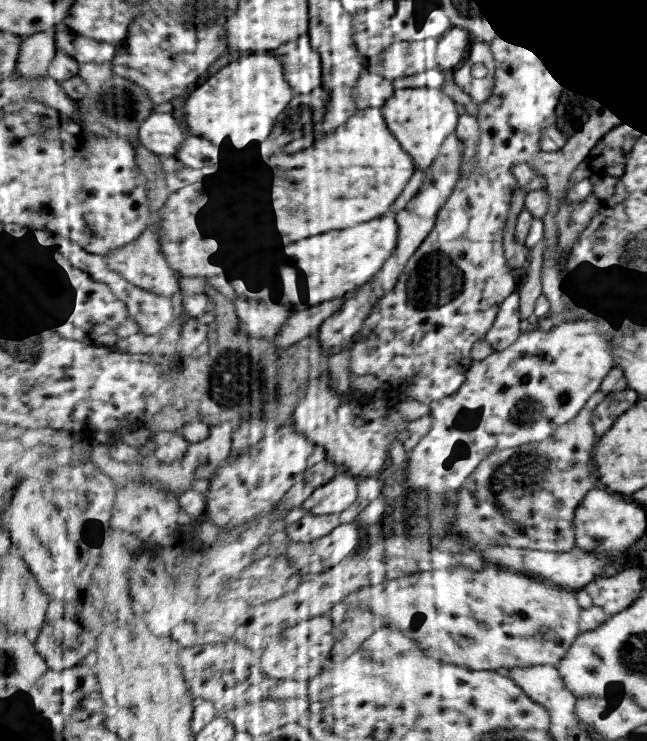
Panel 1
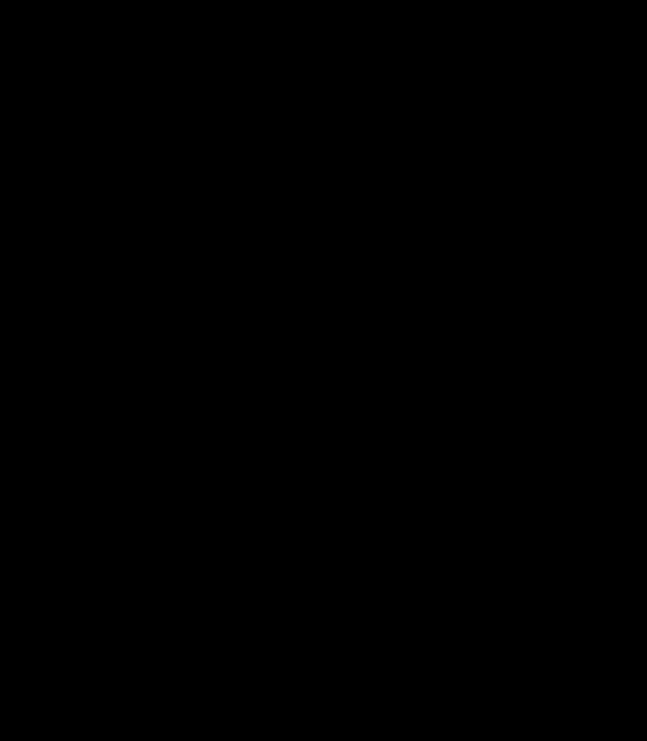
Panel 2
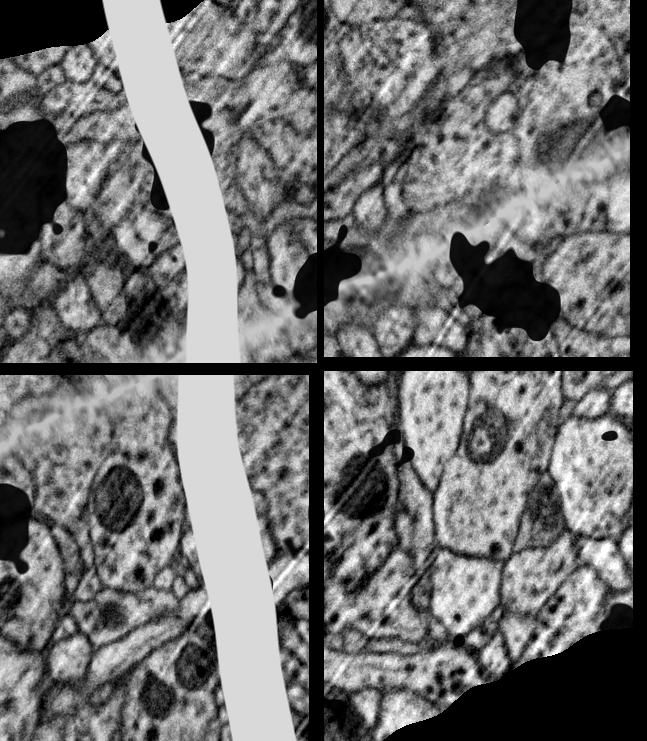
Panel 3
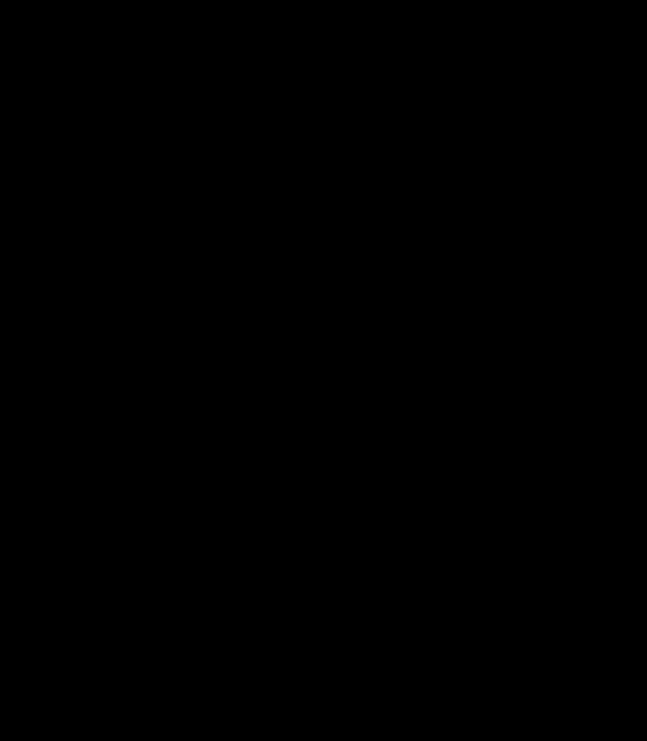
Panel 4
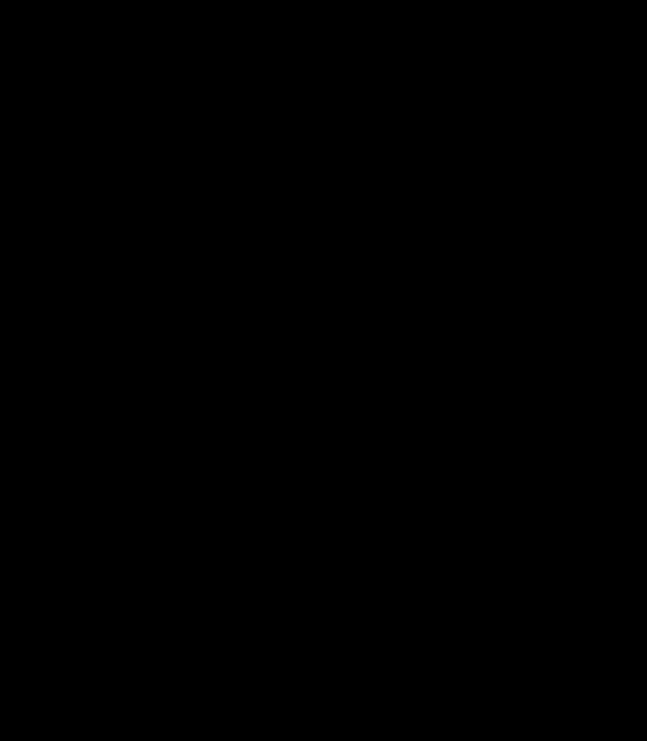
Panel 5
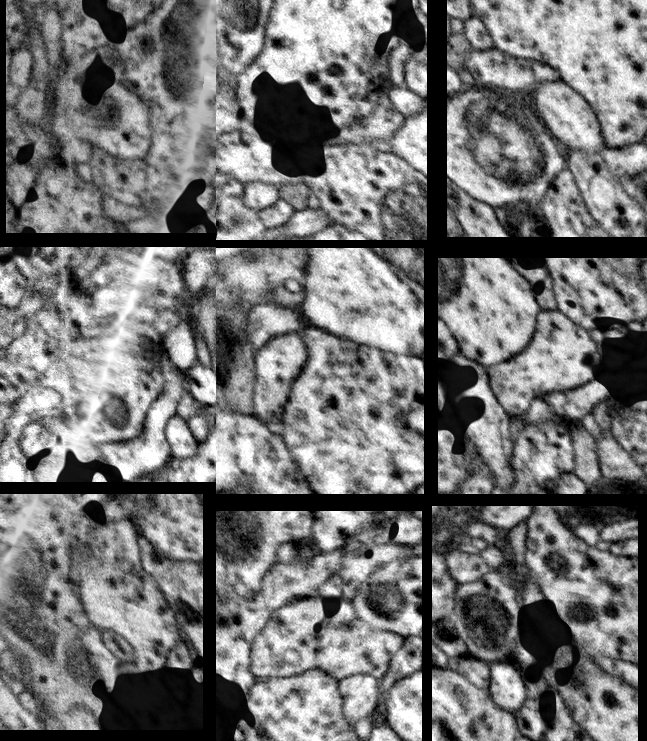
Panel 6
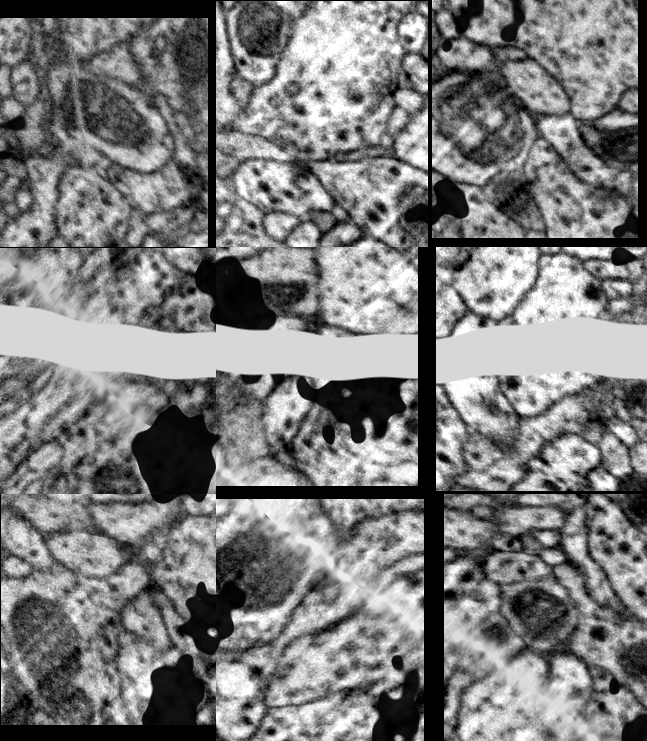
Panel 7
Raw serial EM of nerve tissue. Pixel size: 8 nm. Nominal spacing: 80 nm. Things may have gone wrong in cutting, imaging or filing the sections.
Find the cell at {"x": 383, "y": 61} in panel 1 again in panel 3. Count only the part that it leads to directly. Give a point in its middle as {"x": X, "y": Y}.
{"x": 516, "y": 631}

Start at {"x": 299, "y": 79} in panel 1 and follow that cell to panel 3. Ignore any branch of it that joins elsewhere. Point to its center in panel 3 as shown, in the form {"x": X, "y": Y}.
{"x": 604, "y": 557}

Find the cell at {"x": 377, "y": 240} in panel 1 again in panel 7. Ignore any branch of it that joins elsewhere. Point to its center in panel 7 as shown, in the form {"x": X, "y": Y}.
{"x": 368, "y": 286}

